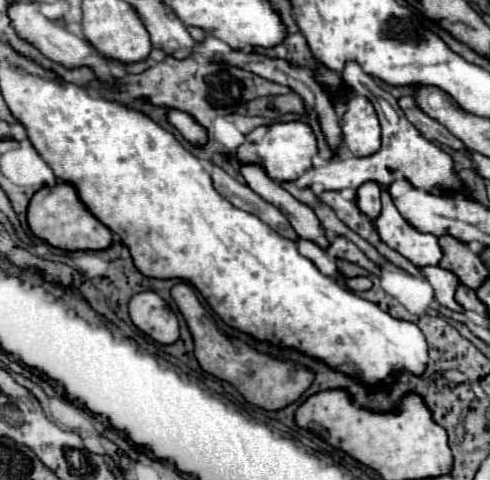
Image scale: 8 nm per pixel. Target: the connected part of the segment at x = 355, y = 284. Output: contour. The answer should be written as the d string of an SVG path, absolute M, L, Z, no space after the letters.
M363 276L347 278L347 280L345 280L345 286L347 286L351 292L363 292L363 290L369 290L369 288L371 288L371 280L369 280L369 278L363 278Z

